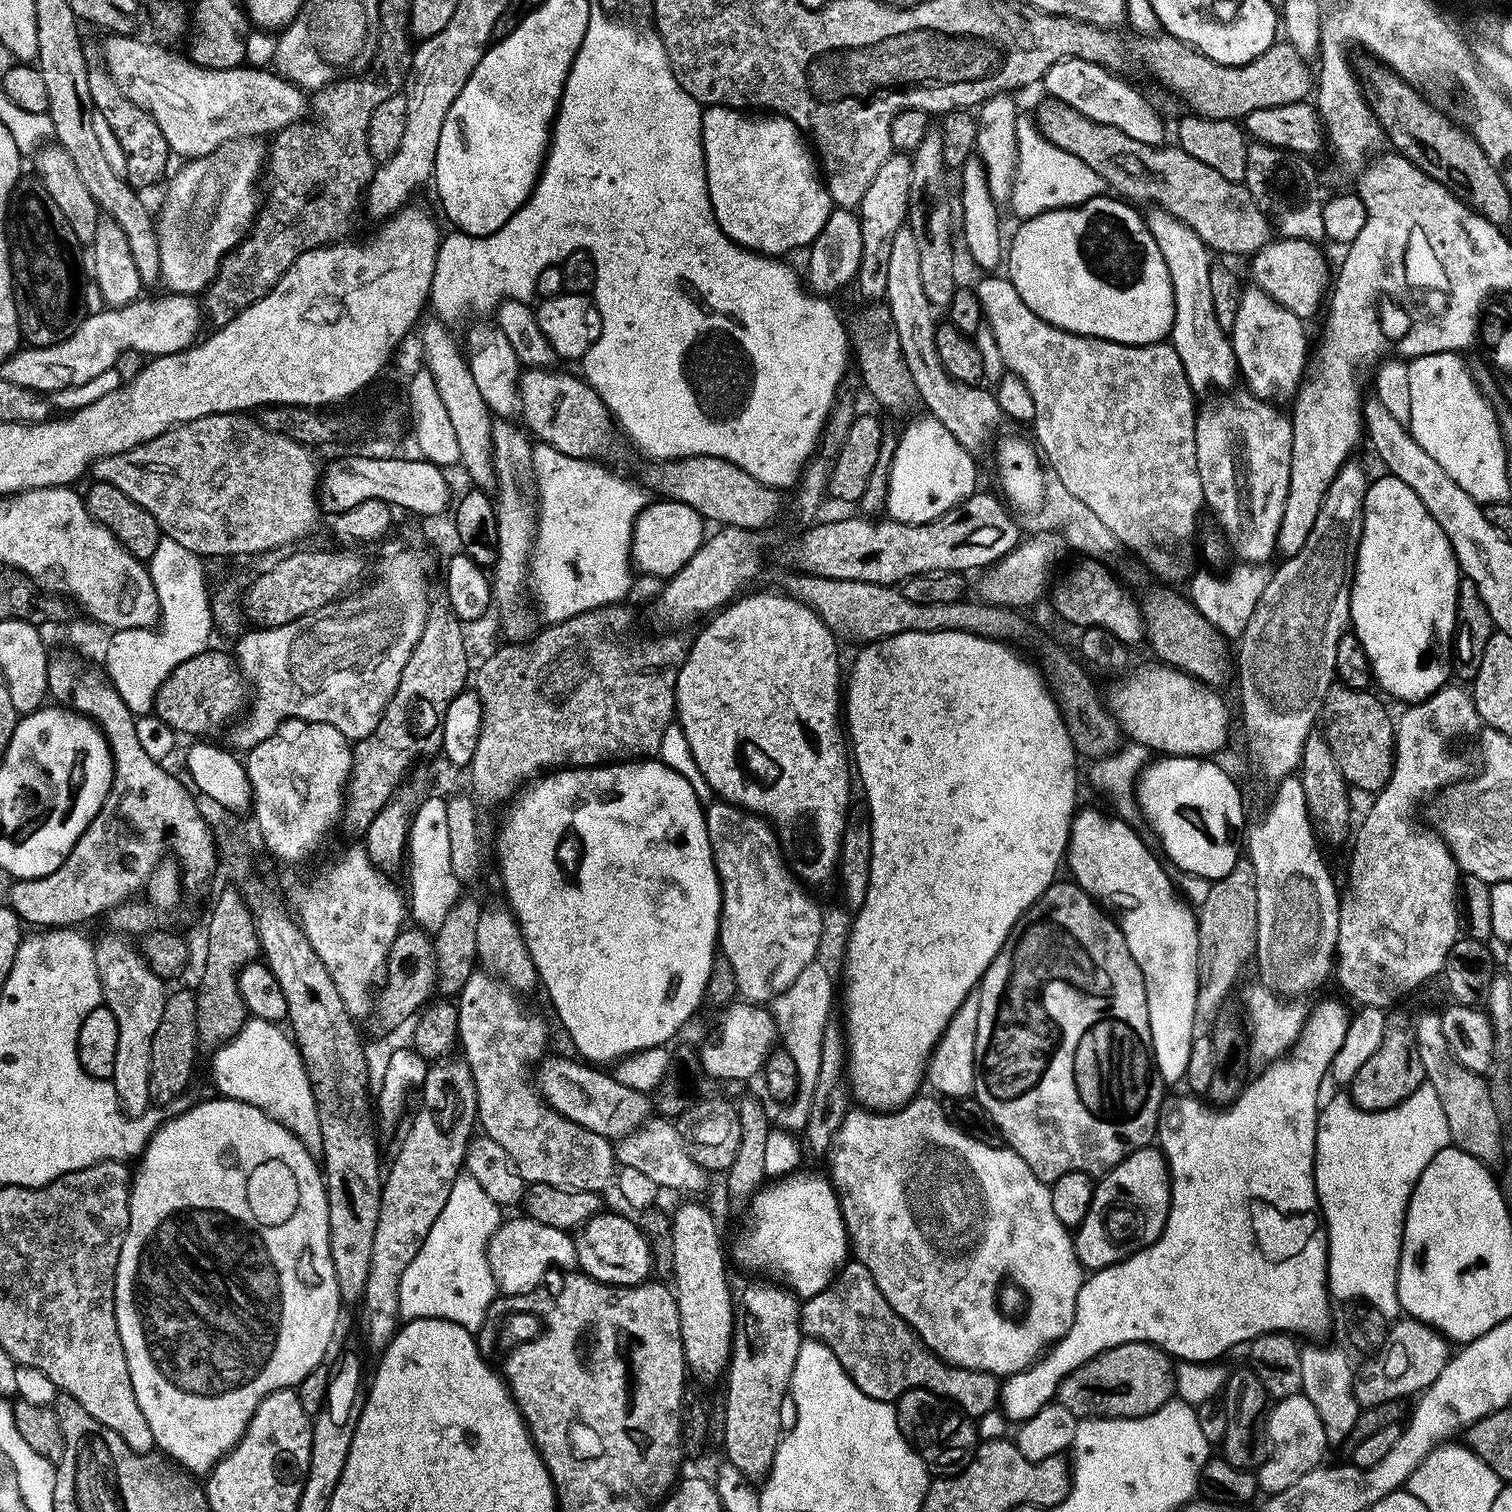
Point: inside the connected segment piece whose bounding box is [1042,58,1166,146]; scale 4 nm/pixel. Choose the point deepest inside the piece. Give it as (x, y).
(1093, 90)

